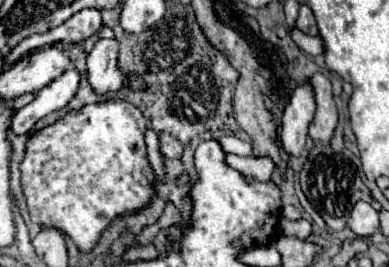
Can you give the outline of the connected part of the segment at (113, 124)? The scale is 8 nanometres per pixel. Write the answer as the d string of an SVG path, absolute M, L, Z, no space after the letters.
M121 99L85 105L79 111L67 113L53 125L35 131L27 139L25 157L21 161L21 189L29 207L31 221L67 233L81 251L89 251L115 215L133 213L147 205L153 197L155 173L147 161L143 133L143 113Z

